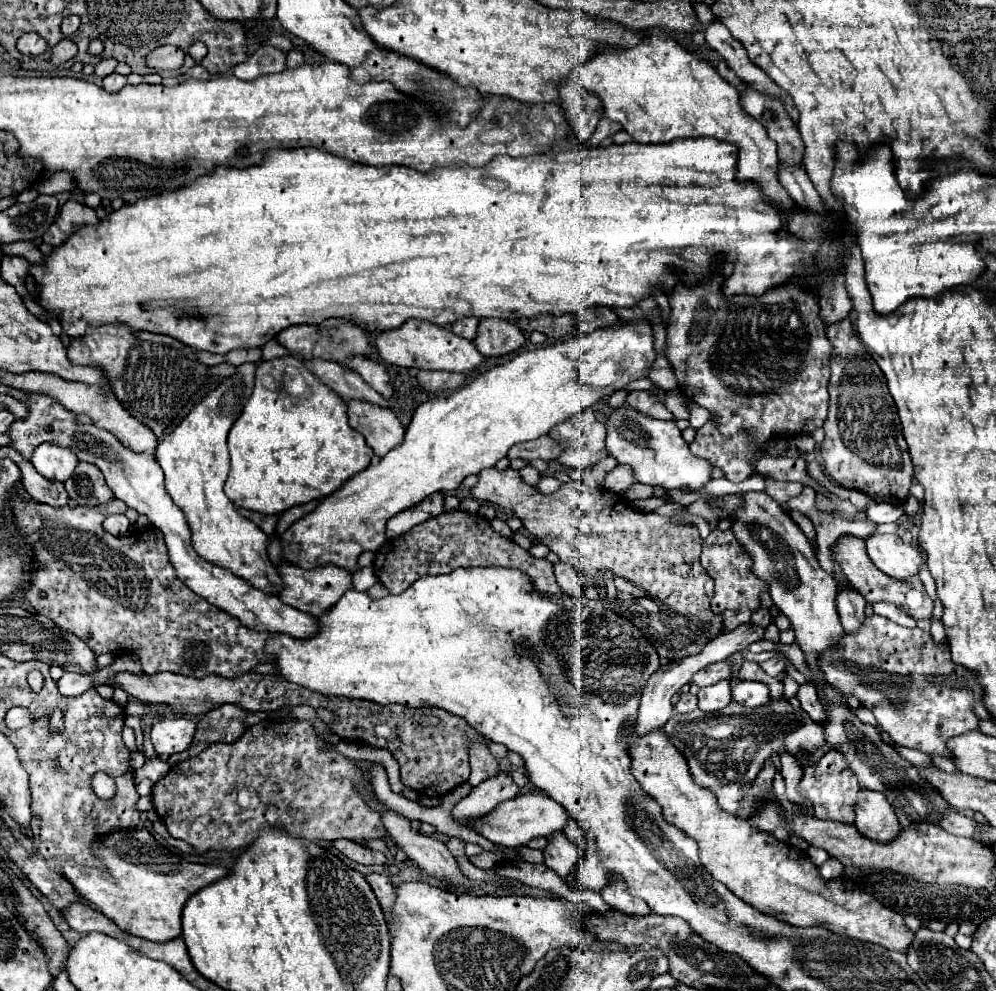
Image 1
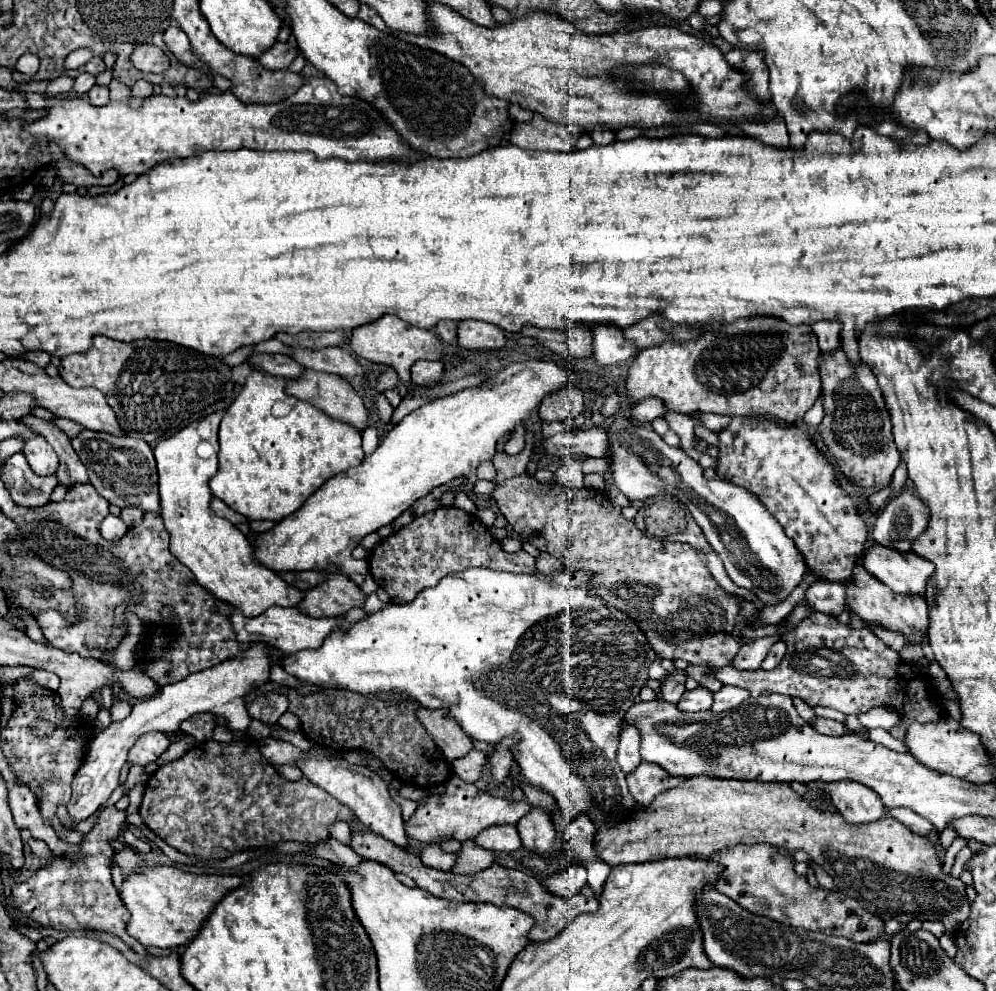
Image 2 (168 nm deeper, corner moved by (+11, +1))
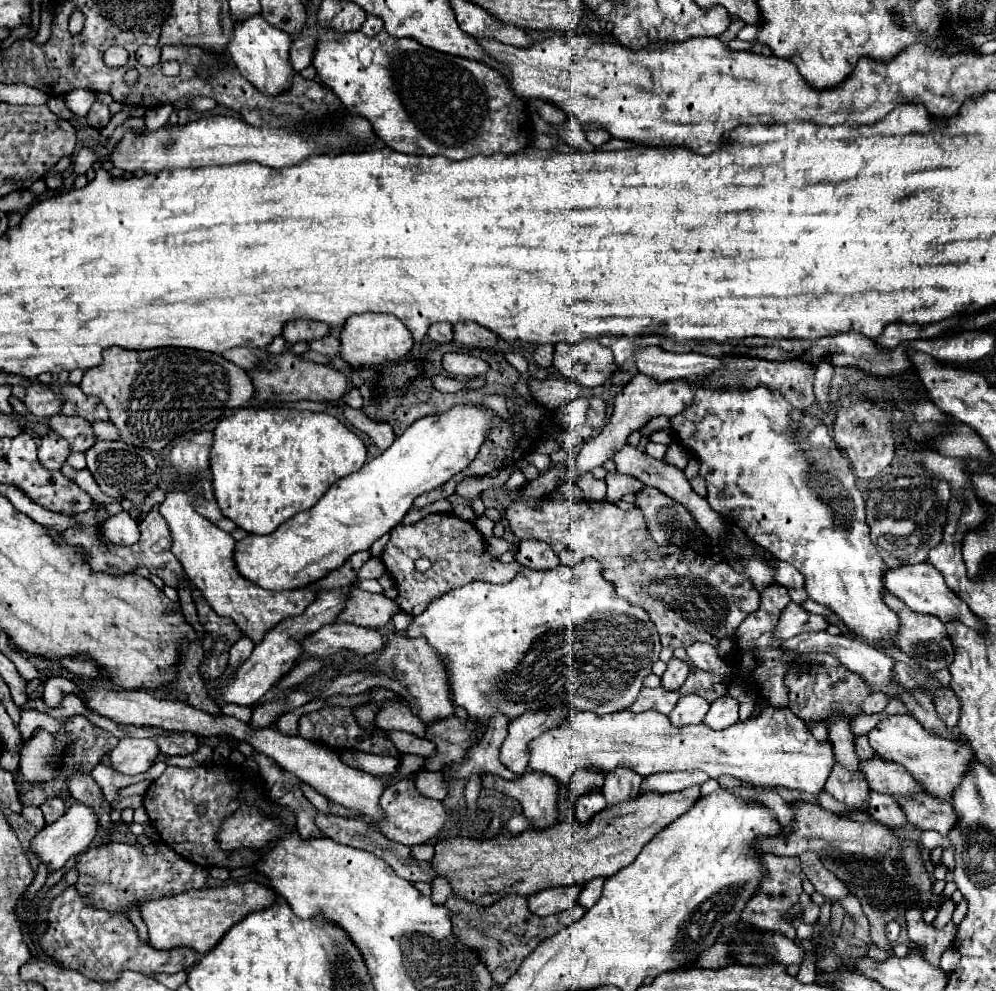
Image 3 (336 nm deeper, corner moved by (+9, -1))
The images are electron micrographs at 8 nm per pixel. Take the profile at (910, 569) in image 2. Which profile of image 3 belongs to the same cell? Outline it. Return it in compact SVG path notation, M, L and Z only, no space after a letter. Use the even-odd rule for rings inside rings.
M918 563L918 565L908 565L908 567L898 567L898 569L888 569L884 573L884 587L886 591L890 591L894 597L898 597L900 601L904 601L912 611L918 613L930 613L940 617L942 621L948 619L960 619L964 625L968 627L980 627L980 619L968 609L968 605L956 597L952 591L948 591L940 571L936 567L932 567L930 563Z

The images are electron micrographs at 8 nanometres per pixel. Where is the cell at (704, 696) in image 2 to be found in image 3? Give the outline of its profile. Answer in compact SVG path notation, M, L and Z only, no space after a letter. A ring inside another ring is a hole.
M682 695L680 703L672 709L668 715L674 725L688 725L688 723L700 723L704 715L708 713L710 703L704 701L700 695Z

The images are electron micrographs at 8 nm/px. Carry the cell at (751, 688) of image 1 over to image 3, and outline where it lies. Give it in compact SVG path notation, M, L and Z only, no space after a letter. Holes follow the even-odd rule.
M722 695L710 705L710 711L704 717L704 723L712 729L726 729L738 719L740 703L732 695Z

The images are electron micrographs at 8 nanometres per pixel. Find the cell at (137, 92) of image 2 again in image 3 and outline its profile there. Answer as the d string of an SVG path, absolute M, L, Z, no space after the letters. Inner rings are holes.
M124 105L123 110L118 114L114 115L110 120L109 124L104 129L102 129L103 131L100 131L101 137L109 139L112 136L114 130L118 126L122 125L124 121L127 119L131 109L132 109L132 106Z

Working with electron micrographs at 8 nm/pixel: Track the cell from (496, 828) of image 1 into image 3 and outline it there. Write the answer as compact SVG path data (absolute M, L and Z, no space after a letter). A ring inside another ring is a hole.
M402 779L402 781L390 785L382 793L380 805L384 807L386 819L380 821L380 823L374 823L374 827L378 827L388 839L392 839L396 843L402 843L402 845L408 845L408 847L422 845L422 843L428 843L428 841L436 839L438 833L442 831L442 827L446 825L448 815L450 815L450 811L446 809L446 805L442 801L430 799L430 797L422 797L416 791L412 779Z

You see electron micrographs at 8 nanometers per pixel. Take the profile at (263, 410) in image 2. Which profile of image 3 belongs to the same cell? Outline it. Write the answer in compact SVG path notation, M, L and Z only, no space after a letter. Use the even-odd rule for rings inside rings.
M244 407L244 409L236 409L234 415L230 417L224 417L216 429L214 429L214 445L210 449L210 471L212 471L212 487L214 487L214 495L216 495L216 501L224 513L224 517L232 519L238 527L242 527L244 531L248 533L260 533L260 535L268 535L272 533L278 525L282 525L284 521L288 521L290 517L294 517L296 513L300 511L308 511L324 493L326 489L336 483L338 479L358 471L362 465L366 463L366 445L364 441L354 433L350 431L346 425L342 425L336 417L328 415L328 413L312 413L312 411L296 411L296 409L286 407L265 407L254 408Z

